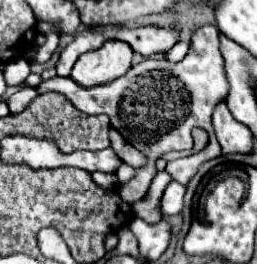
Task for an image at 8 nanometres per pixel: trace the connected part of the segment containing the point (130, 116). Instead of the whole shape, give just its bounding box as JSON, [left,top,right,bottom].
[37,25,229,203]

